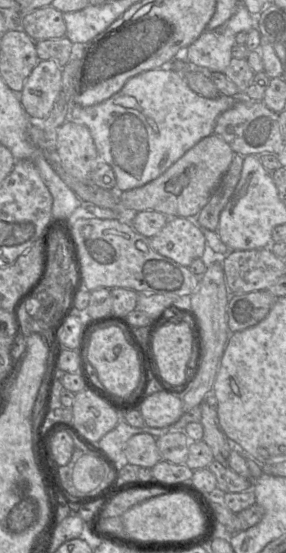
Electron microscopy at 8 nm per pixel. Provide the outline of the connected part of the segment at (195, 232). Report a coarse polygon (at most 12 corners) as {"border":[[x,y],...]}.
{"border":[[169,218],[150,239],[159,254],[189,267],[204,255],[199,224]]}

